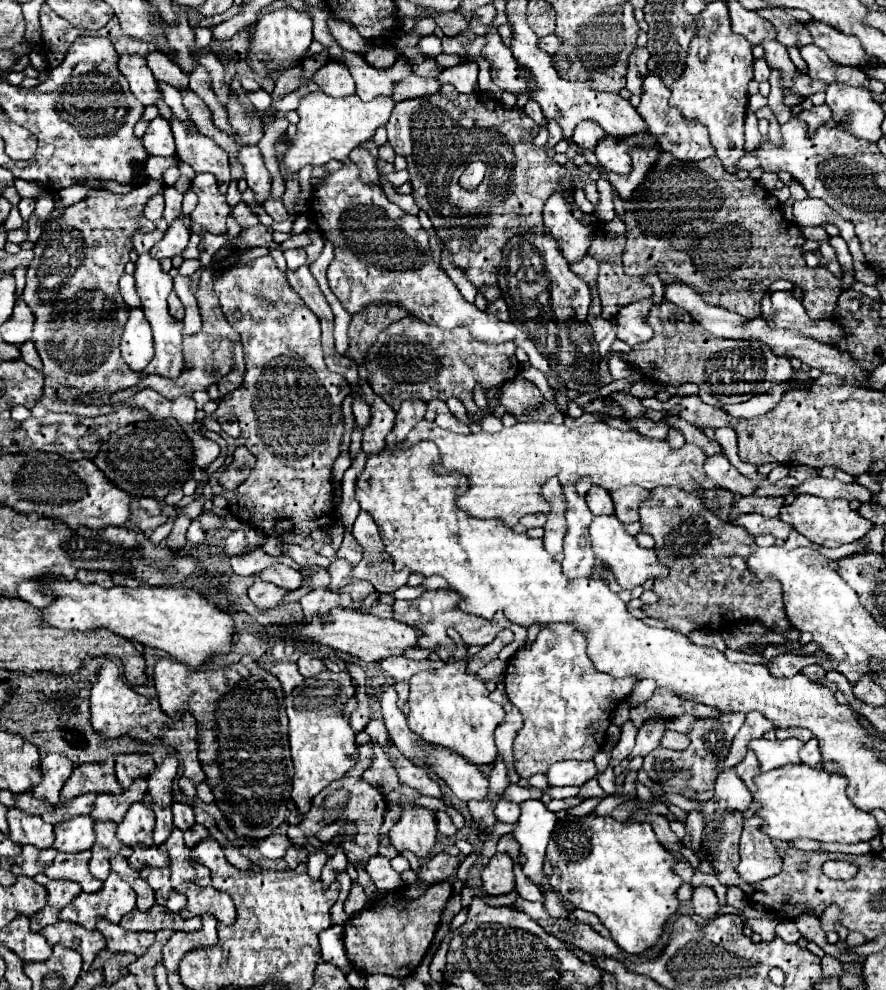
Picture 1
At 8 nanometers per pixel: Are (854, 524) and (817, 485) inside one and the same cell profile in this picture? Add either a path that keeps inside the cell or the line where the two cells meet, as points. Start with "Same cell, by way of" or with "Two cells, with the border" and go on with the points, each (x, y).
Two cells, with the border (797, 495), (813, 494), (814, 496), (825, 498), (828, 500), (841, 498), (849, 501)

